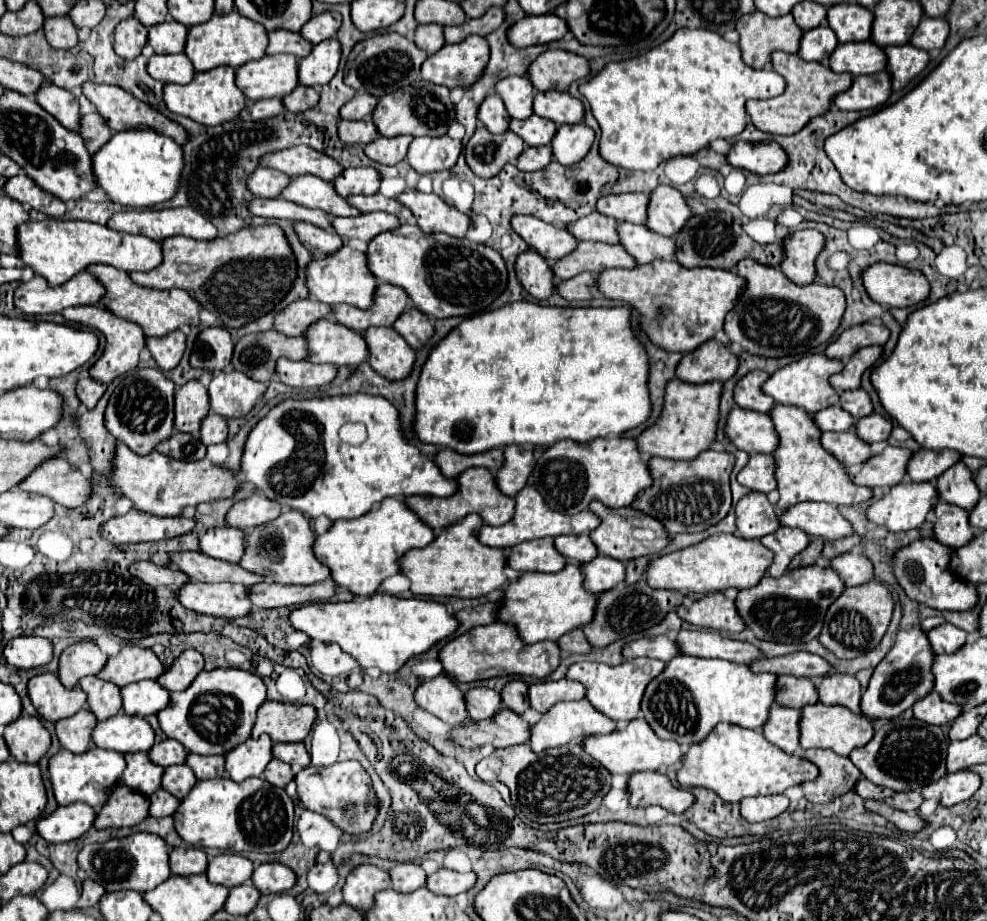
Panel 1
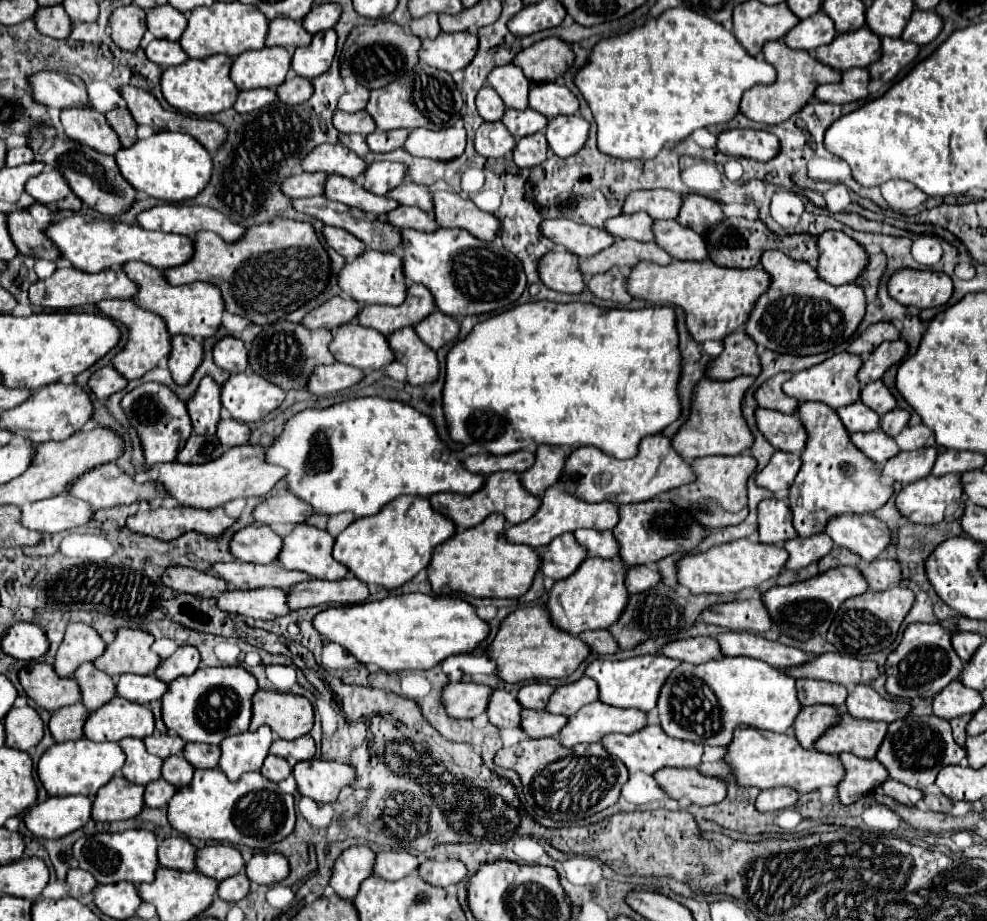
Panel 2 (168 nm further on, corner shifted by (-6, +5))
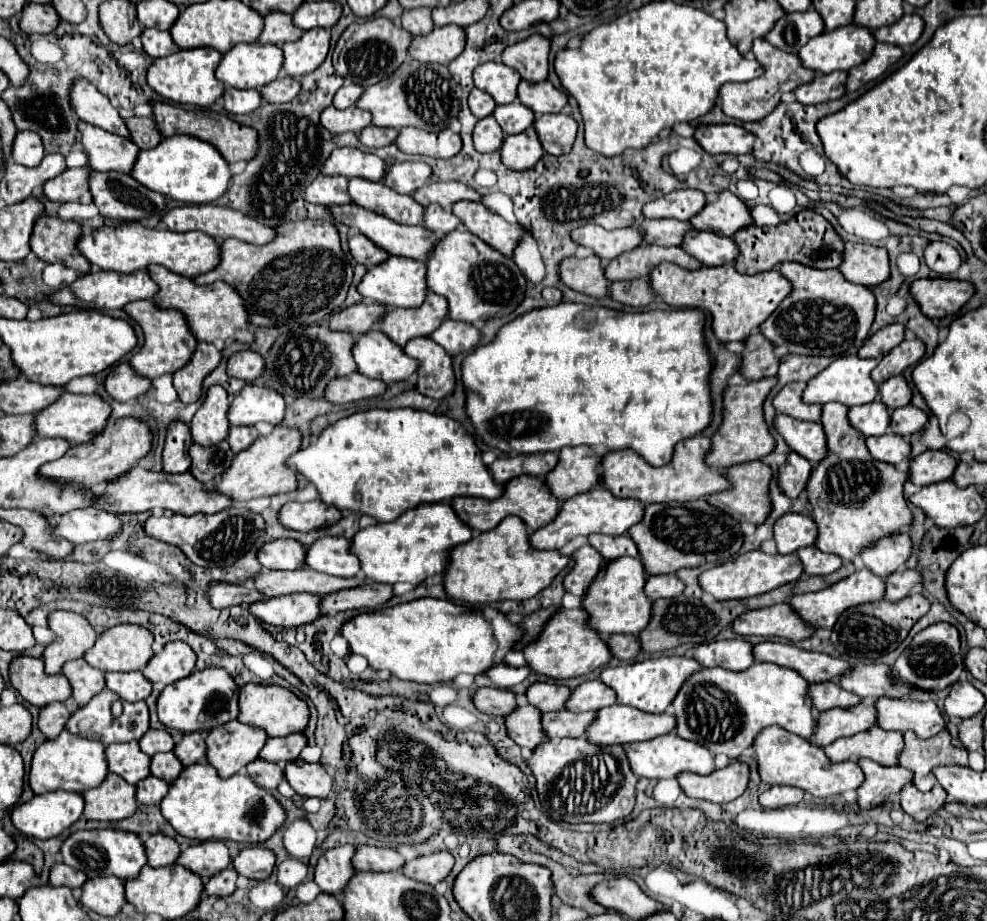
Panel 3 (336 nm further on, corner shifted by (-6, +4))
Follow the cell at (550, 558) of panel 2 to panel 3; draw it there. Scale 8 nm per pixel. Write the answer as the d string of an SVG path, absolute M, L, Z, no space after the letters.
M582 546L580 550L574 552L574 562L576 562L574 570L564 578L564 588L566 588L566 592L582 598L582 596L586 596L590 584L594 582L596 574L606 564L606 560L592 546Z

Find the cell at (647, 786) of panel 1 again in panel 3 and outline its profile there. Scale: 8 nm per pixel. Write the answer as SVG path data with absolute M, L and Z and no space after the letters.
M734 762L722 770L714 770L710 776L684 772L678 782L686 796L696 800L710 800L716 804L732 802L744 794L750 780L750 766L746 762Z

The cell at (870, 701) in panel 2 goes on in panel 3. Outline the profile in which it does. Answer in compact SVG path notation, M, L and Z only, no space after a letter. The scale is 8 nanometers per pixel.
M880 698L876 702L878 726L884 730L912 730L920 740L936 736L936 732L946 730L946 718L942 716L936 702L916 702L916 700L892 700Z

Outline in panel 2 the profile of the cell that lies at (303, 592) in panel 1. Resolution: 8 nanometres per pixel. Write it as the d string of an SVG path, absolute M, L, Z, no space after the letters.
M354 575L338 581L320 581L310 579L306 583L296 583L286 589L290 599L290 609L304 609L312 605L354 605L366 601L370 595L366 583L358 581Z

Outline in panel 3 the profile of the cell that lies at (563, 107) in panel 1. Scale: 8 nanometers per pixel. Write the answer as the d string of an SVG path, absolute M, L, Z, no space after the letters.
M522 80L518 86L518 100L530 108L536 116L550 114L550 112L562 112L568 104L568 98L564 92L554 88L548 80L544 82L526 82Z

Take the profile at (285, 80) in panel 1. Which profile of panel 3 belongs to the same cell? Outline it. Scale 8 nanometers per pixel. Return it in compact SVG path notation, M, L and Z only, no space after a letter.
M236 44L216 68L216 78L232 88L254 88L270 84L282 68L282 48L276 44Z

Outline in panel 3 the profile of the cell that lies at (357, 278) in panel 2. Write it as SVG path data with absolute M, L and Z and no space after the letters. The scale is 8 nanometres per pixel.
M390 256L386 262L370 268L364 276L364 280L358 284L358 292L374 300L378 304L384 304L388 308L416 308L426 300L428 284L426 284L426 264L412 258L402 256Z

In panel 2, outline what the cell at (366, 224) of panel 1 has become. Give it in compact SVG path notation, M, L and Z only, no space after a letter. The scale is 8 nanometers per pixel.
M396 207L394 211L390 211L390 215L386 217L378 217L378 219L386 219L388 223L394 223L394 227L398 229L418 229L418 231L434 231L436 229L436 221L432 213L424 213L418 207Z

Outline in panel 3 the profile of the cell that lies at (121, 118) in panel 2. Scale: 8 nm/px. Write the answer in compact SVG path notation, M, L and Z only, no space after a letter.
M132 116L126 120L126 126L132 134L132 142L146 150L146 148L154 148L160 144L162 134L156 128L156 122L152 118L142 118L142 116Z

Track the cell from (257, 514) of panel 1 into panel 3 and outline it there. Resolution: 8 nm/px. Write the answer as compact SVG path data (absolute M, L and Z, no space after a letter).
M322 500L316 502L288 502L280 510L280 522L282 526L296 530L296 532L314 532L320 530L332 522L338 522L342 518L342 512L334 506L322 504Z

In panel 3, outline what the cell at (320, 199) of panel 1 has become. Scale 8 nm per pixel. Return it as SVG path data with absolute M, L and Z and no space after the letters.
M352 178L348 192L352 200L376 214L382 214L398 224L420 224L424 220L424 206L412 196L394 192L382 182L370 182L366 178Z

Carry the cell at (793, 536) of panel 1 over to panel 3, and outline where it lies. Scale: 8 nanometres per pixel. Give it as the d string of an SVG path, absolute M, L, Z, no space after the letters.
M816 546L800 548L798 556L800 556L800 560L804 564L804 572L808 576L826 576L826 574L836 572L842 566L842 558L838 558L834 554L824 554Z

